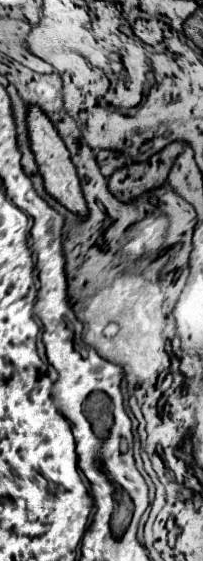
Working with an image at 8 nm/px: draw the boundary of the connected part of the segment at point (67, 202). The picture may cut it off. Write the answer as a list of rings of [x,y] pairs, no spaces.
[[[27,105],[27,133],[29,133],[29,139],[31,139],[31,151],[35,153],[37,167],[39,167],[41,177],[43,177],[45,191],[55,201],[59,201],[65,209],[69,209],[71,213],[75,213],[79,217],[87,217],[89,209],[87,209],[87,203],[85,203],[81,187],[79,187],[77,171],[75,171],[75,167],[73,167],[71,159],[69,159],[69,151],[67,151],[65,143],[61,141],[57,129],[49,121],[49,117],[37,105]]]

